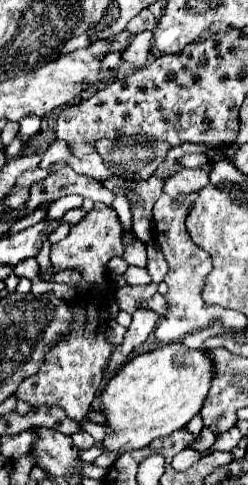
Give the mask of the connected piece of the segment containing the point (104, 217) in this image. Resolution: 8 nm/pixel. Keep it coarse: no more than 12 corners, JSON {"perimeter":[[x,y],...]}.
{"perimeter":[[105,203],[51,245],[55,269],[81,269],[107,291],[101,269],[121,255],[117,213]]}

